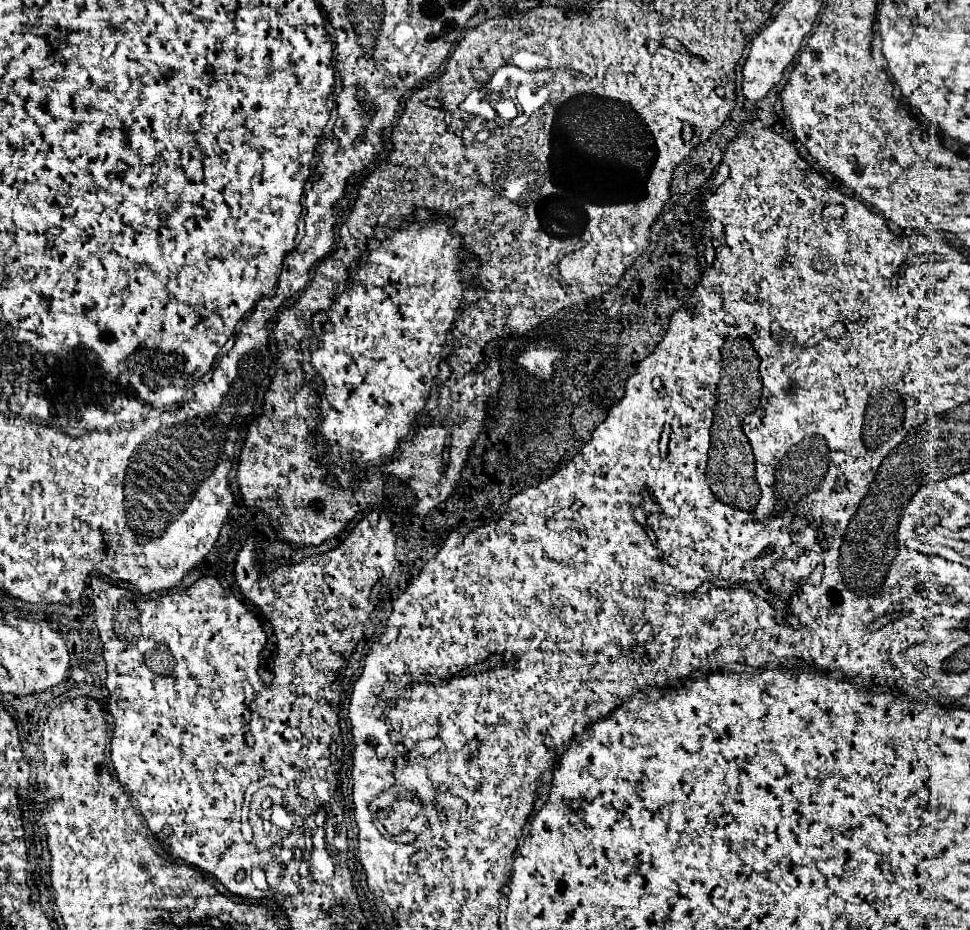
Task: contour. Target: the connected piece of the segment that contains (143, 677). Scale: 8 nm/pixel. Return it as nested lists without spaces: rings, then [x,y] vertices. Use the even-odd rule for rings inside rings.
[[[371,511],[371,513],[365,515],[363,521],[359,521],[359,525],[349,533],[349,537],[339,547],[335,547],[333,551],[323,553],[323,555],[315,555],[315,557],[307,557],[307,559],[303,559],[303,563],[295,563],[295,565],[281,565],[281,567],[279,565],[267,565],[265,573],[259,573],[255,569],[255,563],[259,561],[259,555],[257,555],[253,543],[255,543],[255,539],[249,537],[247,543],[245,543],[245,547],[241,549],[241,553],[239,553],[239,557],[235,561],[235,577],[237,577],[237,585],[239,585],[241,593],[249,601],[253,601],[265,613],[265,617],[273,623],[273,627],[275,627],[275,633],[277,633],[277,657],[275,657],[271,685],[264,685],[258,675],[259,653],[263,651],[265,641],[267,641],[265,633],[261,631],[261,623],[257,621],[257,617],[251,611],[247,611],[247,607],[235,595],[231,595],[229,591],[225,591],[221,587],[221,583],[219,583],[217,577],[201,577],[191,587],[169,591],[169,593],[159,597],[157,601],[155,599],[145,601],[143,595],[139,597],[137,589],[133,589],[131,585],[129,587],[111,585],[107,581],[101,581],[99,577],[91,579],[91,589],[93,589],[93,605],[95,605],[95,622],[97,629],[99,629],[99,637],[103,645],[105,645],[103,647],[103,657],[105,657],[105,663],[107,663],[109,713],[115,719],[115,729],[113,729],[113,739],[111,739],[111,761],[115,765],[119,783],[129,787],[129,791],[133,793],[133,797],[139,803],[139,809],[141,809],[143,817],[147,819],[147,825],[149,825],[151,833],[163,843],[163,847],[169,851],[169,855],[179,857],[179,859],[187,861],[189,865],[193,865],[193,867],[197,867],[197,869],[213,875],[221,885],[227,887],[229,893],[245,897],[245,899],[259,901],[259,899],[263,899],[263,893],[257,891],[255,885],[251,883],[251,869],[252,865],[255,864],[255,861],[253,861],[255,847],[253,847],[253,827],[249,823],[249,809],[251,809],[253,793],[259,787],[265,787],[265,785],[275,785],[277,789],[287,789],[289,781],[283,775],[279,775],[277,765],[283,759],[291,757],[291,755],[289,753],[281,753],[281,749],[277,749],[279,745],[275,745],[275,743],[295,725],[295,711],[305,703],[305,695],[309,695],[309,699],[315,699],[315,701],[323,703],[325,707],[331,707],[337,717],[349,717],[349,701],[351,701],[353,685],[355,685],[357,677],[363,673],[365,657],[367,657],[369,647],[371,647],[371,645],[367,645],[367,639],[365,639],[365,637],[371,637],[371,633],[367,629],[377,629],[377,621],[373,617],[375,615],[373,613],[373,603],[376,605],[379,601],[375,600],[381,600],[379,599],[380,596],[383,597],[385,593],[383,591],[387,590],[375,589],[375,585],[379,581],[383,583],[387,579],[387,577],[383,577],[383,573],[389,573],[389,567],[393,565],[391,561],[395,561],[395,535],[393,535],[393,525],[387,519],[387,515],[381,513],[381,511]],[[247,677],[249,677],[249,683],[253,688],[254,686],[263,686],[261,687],[261,691],[257,689],[255,699],[253,699],[255,705],[253,705],[253,715],[251,715],[251,721],[249,722],[250,729],[248,731],[249,735],[254,739],[252,747],[249,745],[249,739],[241,739],[241,729],[247,727],[247,725],[241,725],[241,723],[247,723],[245,717],[243,717],[243,711],[245,711],[243,681]]]

